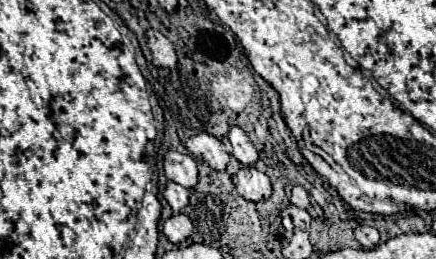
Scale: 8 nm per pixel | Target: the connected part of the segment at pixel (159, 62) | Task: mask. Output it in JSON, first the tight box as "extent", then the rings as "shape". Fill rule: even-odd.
{"extent":[147,30,177,68],"shape":[[[147,30],[147,40],[149,40],[149,50],[153,54],[153,64],[155,66],[173,68],[177,64],[173,44],[159,30]]]}

